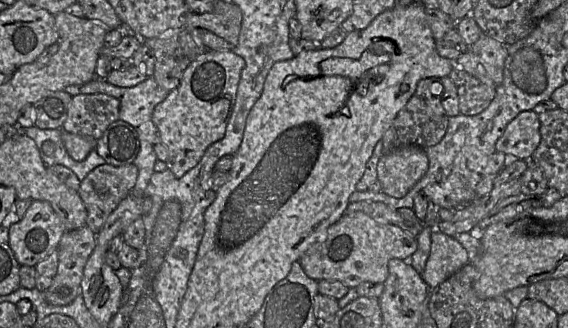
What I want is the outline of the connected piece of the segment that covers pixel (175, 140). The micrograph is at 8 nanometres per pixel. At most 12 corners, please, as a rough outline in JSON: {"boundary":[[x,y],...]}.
{"boundary":[[207,50],[155,106],[176,178],[224,137],[244,66]]}

